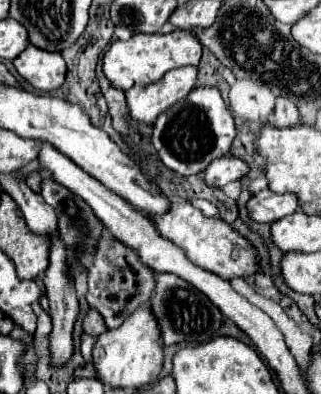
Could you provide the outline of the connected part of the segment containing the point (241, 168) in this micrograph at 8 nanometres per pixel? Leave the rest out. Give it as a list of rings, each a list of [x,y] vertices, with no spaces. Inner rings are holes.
[[[221,157],[215,159],[207,169],[205,169],[205,181],[207,185],[213,187],[225,187],[231,181],[241,181],[249,173],[249,165],[239,159],[239,157]]]

